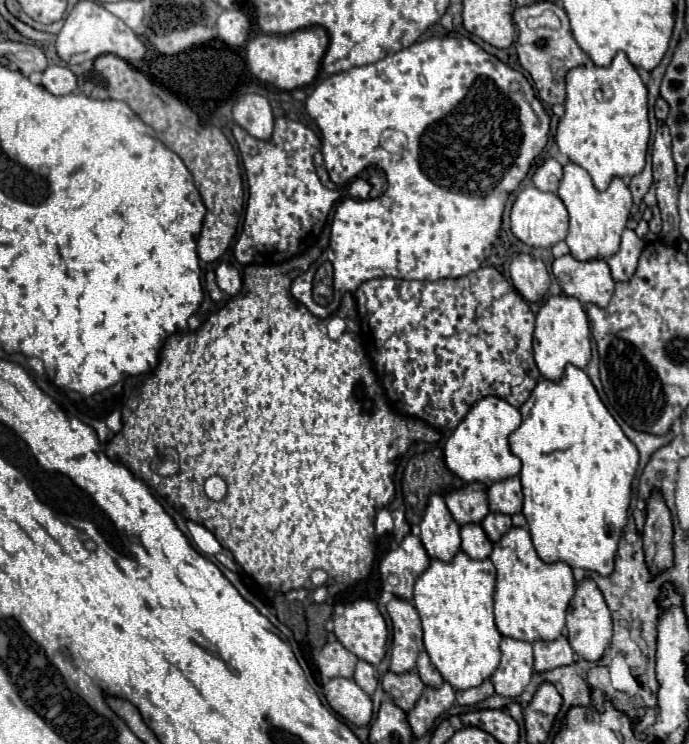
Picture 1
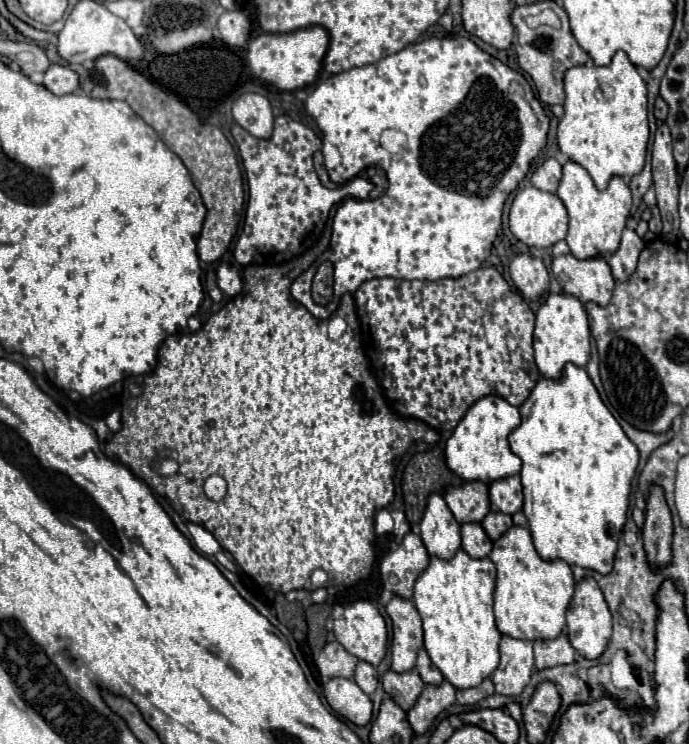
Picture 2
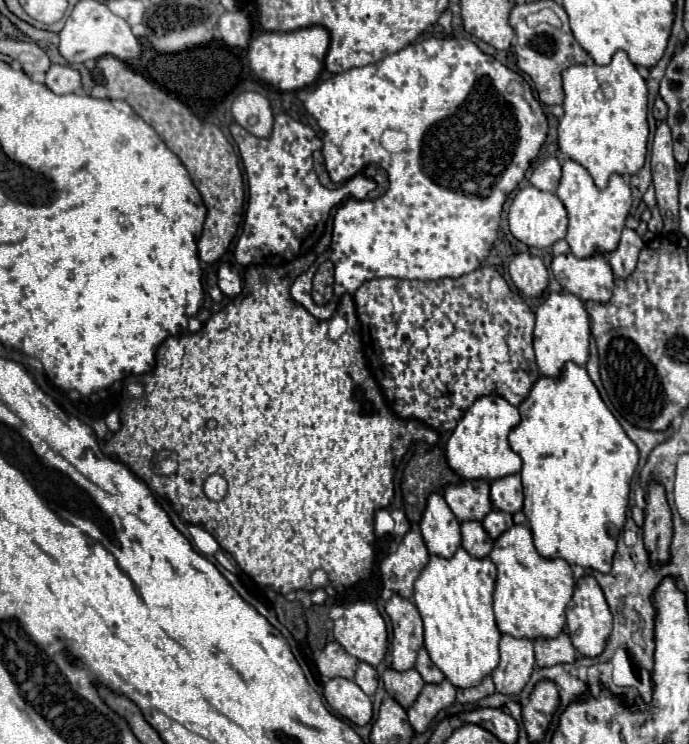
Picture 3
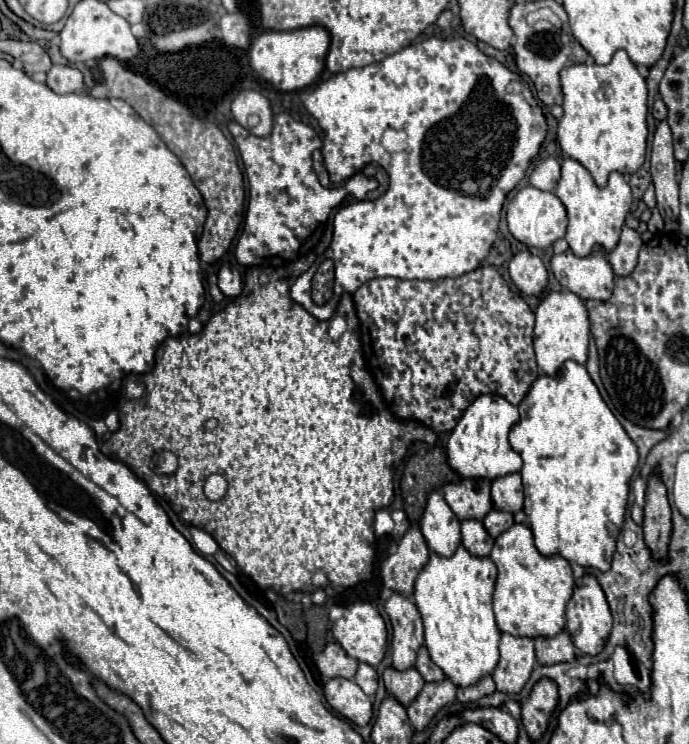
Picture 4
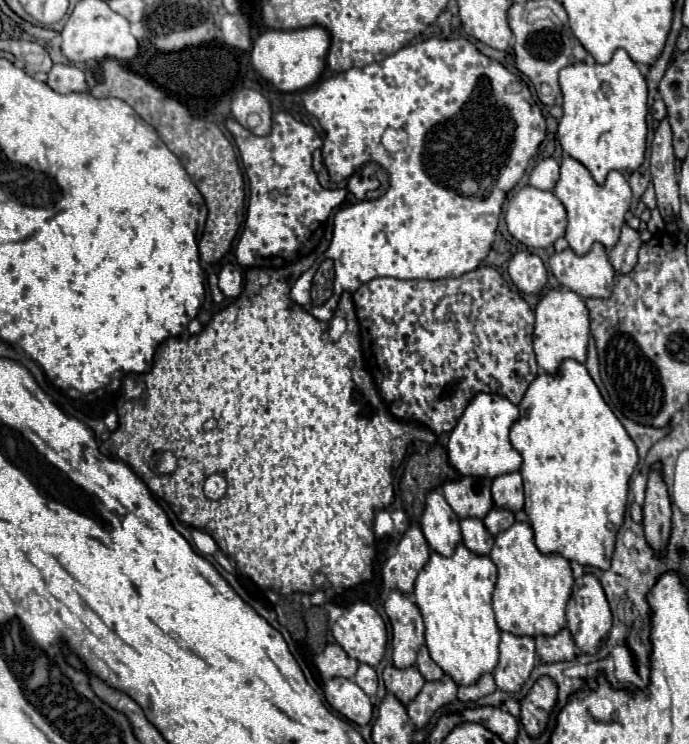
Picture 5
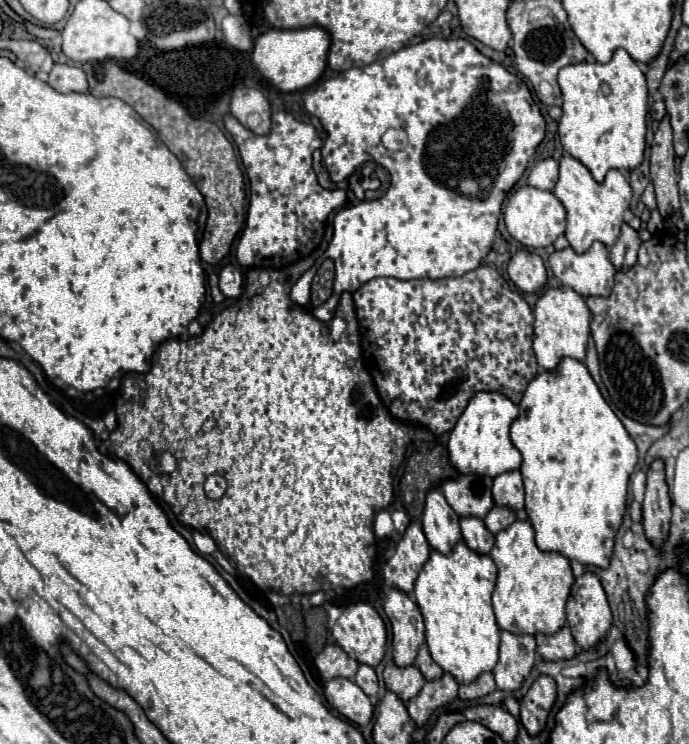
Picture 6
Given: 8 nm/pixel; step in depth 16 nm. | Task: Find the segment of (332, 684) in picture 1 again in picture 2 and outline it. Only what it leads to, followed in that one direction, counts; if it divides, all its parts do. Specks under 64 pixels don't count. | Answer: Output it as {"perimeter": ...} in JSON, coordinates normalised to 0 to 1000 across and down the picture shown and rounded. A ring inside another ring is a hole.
{"perimeter":[[[482,911],[470,922],[473,944],[493,964],[517,976],[531,976],[540,968],[540,941],[514,914]]]}

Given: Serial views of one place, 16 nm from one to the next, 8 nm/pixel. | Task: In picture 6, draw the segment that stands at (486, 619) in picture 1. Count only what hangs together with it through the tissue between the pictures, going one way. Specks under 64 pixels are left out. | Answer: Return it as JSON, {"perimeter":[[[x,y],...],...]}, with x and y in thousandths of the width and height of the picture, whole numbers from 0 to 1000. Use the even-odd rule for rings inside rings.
{"perimeter":[[[668,726],[656,745],[642,745],[636,739],[624,742],[621,755],[610,766],[604,777],[601,804],[612,820],[618,839],[618,866],[624,871],[633,892],[642,895],[644,903],[653,903],[668,919],[679,919],[691,914],[700,903],[711,903],[723,887],[723,866],[726,866],[726,844],[720,844],[720,828],[714,820],[714,793],[720,785],[720,758],[708,745],[694,745]]]}

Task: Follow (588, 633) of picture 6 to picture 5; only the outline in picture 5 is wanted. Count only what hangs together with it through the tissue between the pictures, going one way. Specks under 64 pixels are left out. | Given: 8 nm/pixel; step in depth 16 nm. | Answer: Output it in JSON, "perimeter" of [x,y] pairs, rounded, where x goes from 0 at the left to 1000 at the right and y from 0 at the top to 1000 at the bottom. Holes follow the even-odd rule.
{"perimeter":[[[851,769],[836,777],[821,815],[821,833],[836,868],[845,876],[865,876],[874,855],[888,844],[888,823],[862,772]]]}

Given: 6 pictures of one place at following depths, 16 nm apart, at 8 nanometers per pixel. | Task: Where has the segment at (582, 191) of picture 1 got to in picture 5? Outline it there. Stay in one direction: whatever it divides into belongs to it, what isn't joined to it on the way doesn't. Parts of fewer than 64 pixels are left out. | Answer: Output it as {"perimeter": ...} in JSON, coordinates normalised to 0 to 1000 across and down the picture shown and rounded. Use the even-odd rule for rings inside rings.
{"perimeter":[[[819,210],[813,218],[813,242],[804,253],[804,261],[824,285],[821,323],[836,341],[851,341],[862,325],[874,325],[880,333],[894,328],[906,301],[906,288],[917,272],[917,255],[903,231],[888,228],[880,245],[868,247],[845,218],[833,215],[830,210]]]}

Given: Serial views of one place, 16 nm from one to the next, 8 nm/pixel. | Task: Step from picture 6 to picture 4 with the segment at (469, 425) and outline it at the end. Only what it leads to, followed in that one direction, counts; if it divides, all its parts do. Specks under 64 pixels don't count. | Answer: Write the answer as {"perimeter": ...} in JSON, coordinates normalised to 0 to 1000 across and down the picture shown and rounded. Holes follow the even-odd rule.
{"perimeter":[[[697,530],[676,548],[647,597],[650,621],[668,640],[723,642],[737,634],[752,634],[758,626],[755,610],[740,599],[737,581],[752,567],[752,548],[723,530]]]}

